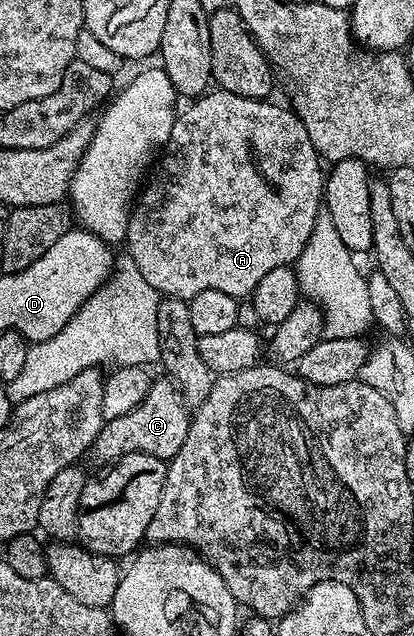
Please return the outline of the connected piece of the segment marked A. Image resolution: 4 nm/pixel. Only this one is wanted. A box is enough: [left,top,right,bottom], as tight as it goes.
[124,90,324,302]

